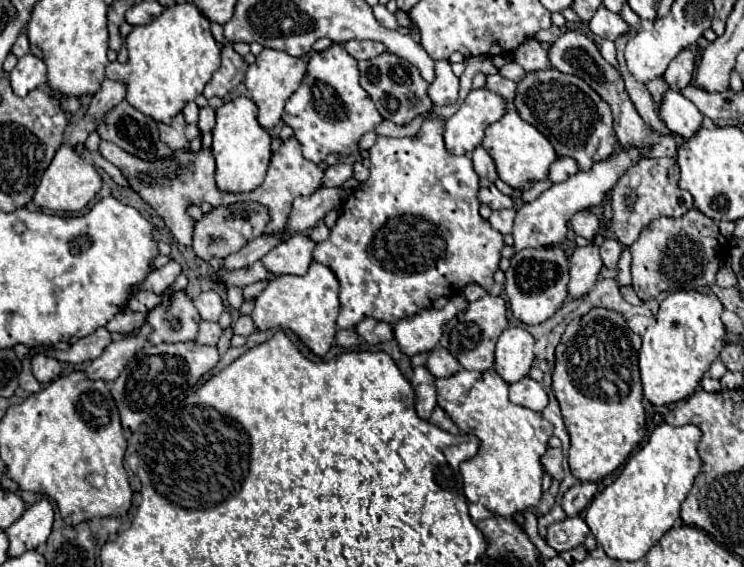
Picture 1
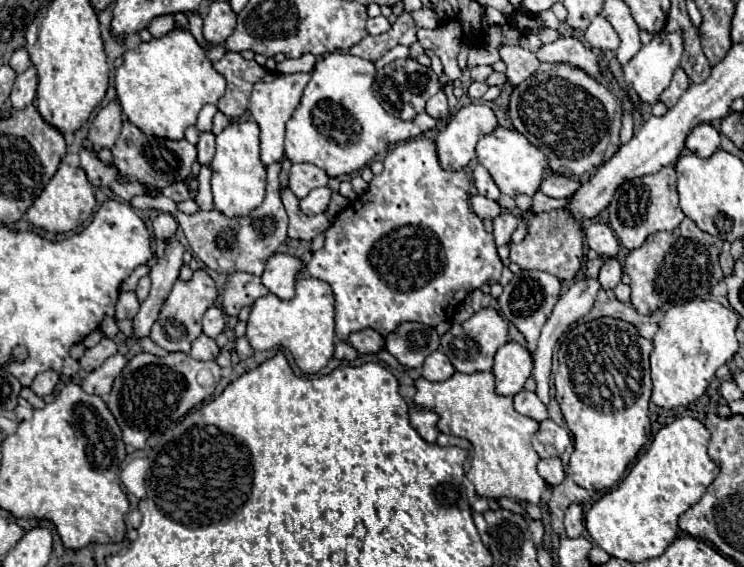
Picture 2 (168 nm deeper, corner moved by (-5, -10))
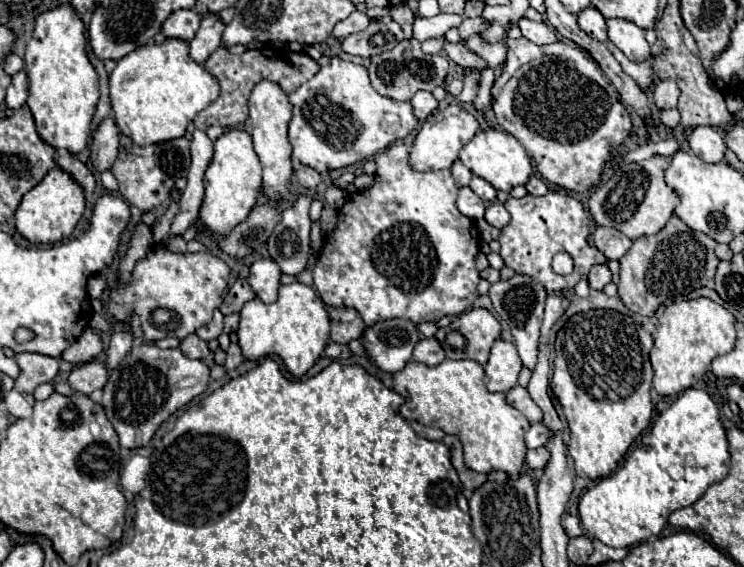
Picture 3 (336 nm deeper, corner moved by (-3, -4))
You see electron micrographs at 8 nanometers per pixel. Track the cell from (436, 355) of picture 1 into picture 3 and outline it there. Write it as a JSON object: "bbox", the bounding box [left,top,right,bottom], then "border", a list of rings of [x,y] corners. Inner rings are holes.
{"bbox":[413,338,445,366],"border":[[[423,338],[413,350],[413,360],[425,366],[437,366],[445,360],[445,352],[435,338]]]}

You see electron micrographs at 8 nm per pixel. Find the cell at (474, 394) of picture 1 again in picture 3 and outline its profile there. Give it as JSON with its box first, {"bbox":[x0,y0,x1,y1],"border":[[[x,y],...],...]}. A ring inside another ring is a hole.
{"bbox":[393,360,529,478],"border":[[[443,360],[429,368],[409,362],[403,372],[395,372],[393,390],[405,398],[401,414],[425,426],[441,428],[461,440],[465,450],[465,466],[475,472],[505,472],[511,478],[521,476],[525,464],[525,428],[529,420],[507,404],[505,394],[491,394],[483,382],[485,370],[475,360]]]}

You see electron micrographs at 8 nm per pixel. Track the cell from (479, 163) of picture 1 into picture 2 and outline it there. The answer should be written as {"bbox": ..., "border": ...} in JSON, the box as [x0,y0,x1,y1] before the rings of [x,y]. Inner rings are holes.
{"bbox":[469,160,501,200],"border":[[[471,160],[469,166],[473,168],[473,174],[475,174],[475,186],[477,186],[479,194],[485,196],[485,198],[489,198],[489,200],[497,200],[501,192],[499,192],[499,188],[497,188],[497,184],[493,182],[493,178],[489,176],[489,172],[487,172],[477,160]]]}

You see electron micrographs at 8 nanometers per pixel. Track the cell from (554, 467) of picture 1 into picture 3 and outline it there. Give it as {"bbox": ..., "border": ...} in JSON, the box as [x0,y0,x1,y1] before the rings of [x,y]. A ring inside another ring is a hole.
{"bbox":[525,448,551,470],"border":[[[535,448],[535,450],[527,450],[527,456],[525,456],[525,462],[531,470],[543,470],[549,462],[551,454],[547,448]]]}

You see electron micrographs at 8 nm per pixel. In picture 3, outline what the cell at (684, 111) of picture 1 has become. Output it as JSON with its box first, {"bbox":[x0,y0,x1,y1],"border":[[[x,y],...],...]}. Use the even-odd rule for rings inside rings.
{"bbox":[689,126,725,162],"border":[[[697,126],[697,128],[693,128],[693,132],[689,134],[689,146],[703,162],[719,162],[719,160],[723,160],[723,152],[725,152],[723,136],[713,126]]]}

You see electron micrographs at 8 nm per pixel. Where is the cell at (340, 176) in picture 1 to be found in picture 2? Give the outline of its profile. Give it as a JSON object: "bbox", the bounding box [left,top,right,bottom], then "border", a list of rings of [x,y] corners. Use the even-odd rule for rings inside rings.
{"bbox":[299,186,331,216],"border":[[[327,186],[323,188],[315,188],[311,190],[305,198],[299,200],[299,208],[305,216],[315,216],[319,212],[325,212],[327,210],[327,204],[331,200],[331,190]]]}

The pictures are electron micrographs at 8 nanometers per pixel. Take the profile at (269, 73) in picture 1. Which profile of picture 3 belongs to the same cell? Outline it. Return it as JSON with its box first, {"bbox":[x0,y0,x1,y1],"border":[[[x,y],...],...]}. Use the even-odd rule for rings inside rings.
{"bbox":[243,80,293,200],"border":[[[261,80],[255,84],[248,99],[249,117],[243,124],[243,129],[251,132],[255,152],[263,164],[263,194],[269,200],[277,200],[283,192],[287,192],[289,178],[293,174],[291,166],[291,144],[287,140],[287,124],[293,114],[293,106],[289,96],[277,82]]]}

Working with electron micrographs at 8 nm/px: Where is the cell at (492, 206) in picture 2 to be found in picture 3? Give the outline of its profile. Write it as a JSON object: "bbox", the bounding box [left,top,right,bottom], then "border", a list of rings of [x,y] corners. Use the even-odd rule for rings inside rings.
{"bbox":[457,188,487,220],"border":[[[461,188],[457,198],[457,208],[471,220],[481,220],[487,206],[485,206],[485,200],[479,198],[471,188]]]}

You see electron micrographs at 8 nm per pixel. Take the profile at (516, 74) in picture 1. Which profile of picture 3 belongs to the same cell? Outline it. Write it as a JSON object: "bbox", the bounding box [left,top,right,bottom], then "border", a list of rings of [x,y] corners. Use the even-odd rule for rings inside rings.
{"bbox":[445,42,487,72],"border":[[[445,42],[445,54],[455,62],[455,64],[459,64],[459,66],[471,66],[473,70],[477,70],[477,72],[483,72],[485,68],[487,68],[487,62],[483,60],[483,58],[479,58],[477,54],[473,54],[463,42],[459,42],[459,44],[451,44],[451,42]]]}

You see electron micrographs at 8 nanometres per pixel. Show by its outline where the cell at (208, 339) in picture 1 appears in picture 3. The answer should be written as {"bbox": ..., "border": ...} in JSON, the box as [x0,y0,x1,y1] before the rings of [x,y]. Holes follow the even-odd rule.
{"bbox":[181,334,209,358],"border":[[[189,334],[185,340],[181,340],[181,352],[189,358],[207,358],[209,356],[209,346],[205,340],[201,340],[197,334]]]}

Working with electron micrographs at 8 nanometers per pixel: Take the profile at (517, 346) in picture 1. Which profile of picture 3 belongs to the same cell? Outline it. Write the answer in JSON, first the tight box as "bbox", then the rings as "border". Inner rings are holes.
{"bbox":[485,340,521,392],"border":[[[497,340],[485,364],[485,386],[489,392],[509,392],[517,384],[521,372],[521,358],[517,346],[507,340]]]}

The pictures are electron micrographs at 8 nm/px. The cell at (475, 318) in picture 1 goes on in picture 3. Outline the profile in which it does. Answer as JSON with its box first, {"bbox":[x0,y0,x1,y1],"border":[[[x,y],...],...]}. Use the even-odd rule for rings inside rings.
{"bbox":[435,308,501,366],"border":[[[471,308],[445,328],[439,328],[435,338],[451,360],[475,360],[481,366],[489,360],[491,344],[501,336],[501,324],[485,308]]]}

